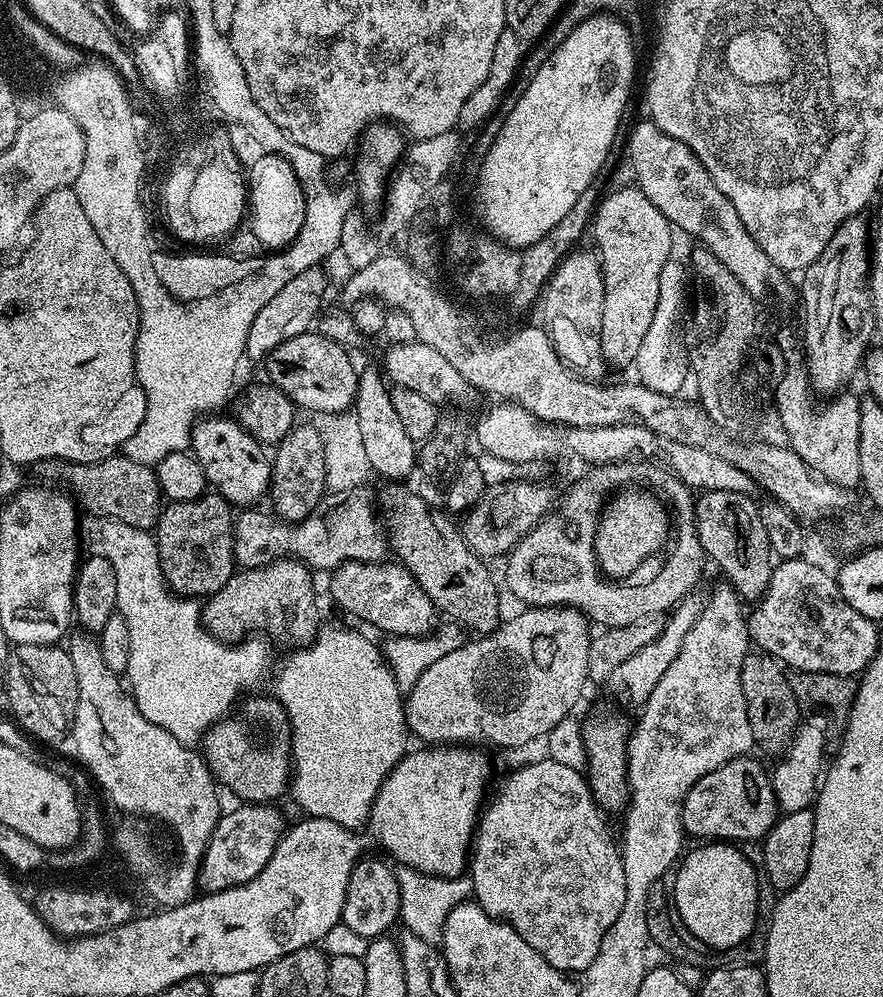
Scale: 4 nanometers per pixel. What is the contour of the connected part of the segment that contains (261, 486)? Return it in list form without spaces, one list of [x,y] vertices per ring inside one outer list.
[[[208,414],[192,427],[191,451],[202,466],[209,485],[228,499],[233,506],[252,506],[260,495],[269,491],[272,482],[272,465],[265,445],[245,430],[243,423],[227,420],[220,414]]]

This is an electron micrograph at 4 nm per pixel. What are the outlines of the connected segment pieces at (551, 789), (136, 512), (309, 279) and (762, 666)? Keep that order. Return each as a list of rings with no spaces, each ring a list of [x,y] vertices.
[[[551,758],[543,759],[514,769],[505,778],[500,793],[493,800],[491,797],[481,811],[474,833],[474,843],[470,849],[472,896],[475,903],[480,904],[482,910],[486,910],[486,914],[496,917],[497,920],[503,920],[515,932],[522,934],[522,938],[526,938],[526,942],[530,946],[534,946],[534,950],[538,950],[538,954],[542,954],[542,958],[546,958],[546,962],[550,962],[550,966],[554,966],[565,974],[573,974],[572,972],[580,974],[590,966],[590,962],[594,962],[594,958],[602,946],[602,938],[606,938],[606,930],[610,930],[610,926],[614,926],[614,918],[618,918],[618,914],[622,914],[622,906],[626,902],[628,893],[628,883],[624,873],[624,860],[620,856],[620,848],[617,841],[616,844],[612,841],[612,836],[608,833],[607,826],[604,825],[605,815],[593,800],[587,779],[562,762]]]
[[[115,454],[96,464],[60,462],[55,466],[57,474],[80,495],[86,511],[97,512],[100,518],[126,522],[135,528],[155,529],[166,497],[160,490],[153,465],[134,462],[134,458]]]
[[[317,266],[294,274],[294,278],[290,278],[290,282],[286,282],[286,286],[282,286],[282,290],[278,290],[278,294],[274,294],[262,310],[258,310],[258,318],[254,318],[254,323],[250,325],[250,334],[246,334],[244,350],[249,361],[263,361],[275,348],[282,346],[282,342],[298,338],[298,334],[309,331],[317,323],[322,312],[320,303],[328,288],[328,276],[322,269]]]
[[[759,650],[749,651],[742,662],[742,698],[746,698],[746,714],[750,718],[753,745],[764,752],[783,753],[802,720],[802,709],[790,690],[785,665]]]

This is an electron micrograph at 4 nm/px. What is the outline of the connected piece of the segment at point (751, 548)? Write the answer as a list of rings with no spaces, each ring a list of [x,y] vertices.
[[[730,490],[700,492],[694,500],[698,538],[702,538],[705,557],[724,571],[723,576],[740,593],[741,600],[755,602],[766,594],[774,567],[774,555],[766,529],[759,518],[757,501]]]

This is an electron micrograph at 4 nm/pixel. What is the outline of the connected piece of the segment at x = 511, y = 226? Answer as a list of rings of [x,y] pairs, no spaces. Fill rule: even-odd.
[[[597,14],[586,18],[578,26],[574,26],[574,30],[570,30],[570,34],[554,50],[554,54],[550,54],[550,58],[546,58],[546,62],[542,62],[538,74],[534,74],[534,78],[530,81],[530,86],[526,86],[522,98],[518,98],[518,102],[513,103],[514,110],[511,110],[509,116],[505,118],[502,128],[498,130],[497,137],[494,138],[493,145],[490,146],[488,152],[483,153],[481,159],[484,161],[480,164],[476,204],[480,207],[481,222],[488,227],[485,228],[487,235],[499,240],[502,244],[507,244],[509,248],[526,249],[542,239],[544,235],[550,234],[550,230],[557,227],[558,222],[563,221],[570,208],[574,206],[574,202],[581,197],[582,192],[597,183],[596,175],[603,170],[604,163],[607,162],[608,155],[612,152],[612,143],[616,140],[616,131],[620,128],[620,119],[623,118],[624,107],[628,104],[632,75],[636,72],[636,52],[632,49],[630,33],[632,32],[623,19],[612,14]]]

